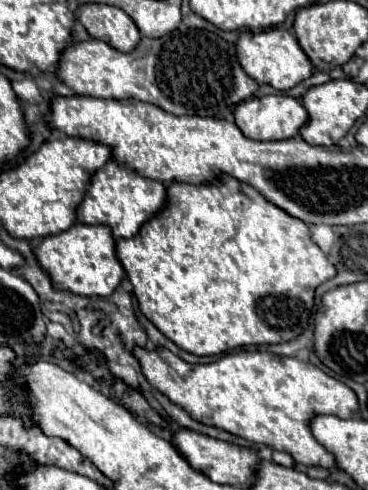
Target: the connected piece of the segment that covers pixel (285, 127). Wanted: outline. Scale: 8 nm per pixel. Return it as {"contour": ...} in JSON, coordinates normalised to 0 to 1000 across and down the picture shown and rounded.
{"contour":[[[717,194],[652,210],[636,227],[636,239],[641,255],[658,263],[668,280],[696,288],[755,288],[755,284],[804,280],[815,259],[837,247],[837,227],[815,206],[804,206],[788,194]]]}

